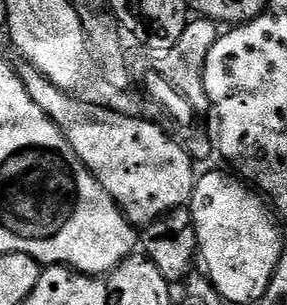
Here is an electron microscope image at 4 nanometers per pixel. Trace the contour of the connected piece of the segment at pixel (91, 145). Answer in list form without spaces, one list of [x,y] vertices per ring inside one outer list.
[[[19,62],[16,67],[20,81],[24,81],[24,89],[28,89],[28,97],[48,113],[48,117],[64,133],[68,145],[80,157],[80,161],[100,181],[100,185],[114,199],[114,204],[122,211],[122,214],[134,225],[145,225],[159,219],[161,215],[167,215],[169,211],[177,211],[185,208],[194,195],[196,182],[195,160],[191,159],[189,151],[181,142],[177,143],[168,132],[146,119],[137,119],[134,115],[125,115],[122,111],[109,111],[98,103],[85,103],[69,91],[61,91],[40,69],[36,69],[31,63]]]

